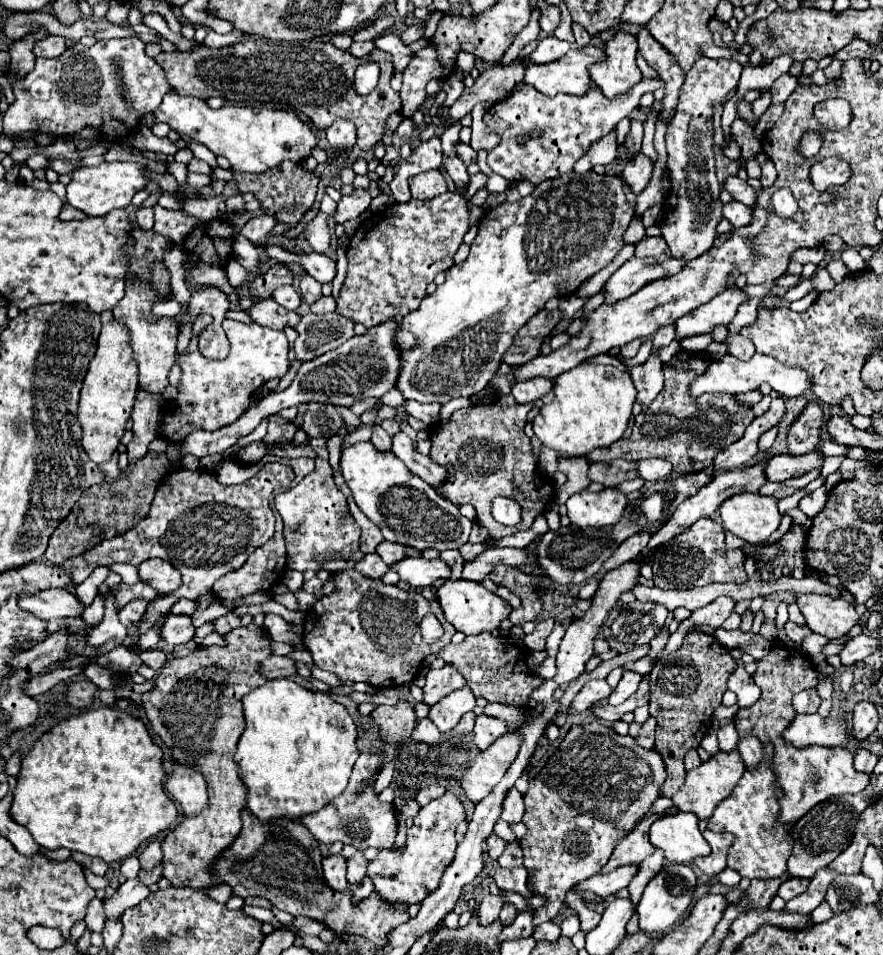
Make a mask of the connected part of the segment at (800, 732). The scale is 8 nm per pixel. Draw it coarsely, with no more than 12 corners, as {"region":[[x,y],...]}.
{"region":[[799,714],[781,734],[795,748],[843,746],[843,718]]}

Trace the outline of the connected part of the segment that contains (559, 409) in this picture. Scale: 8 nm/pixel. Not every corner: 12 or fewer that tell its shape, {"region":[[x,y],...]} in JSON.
{"region":[[593,362],[555,380],[533,420],[541,444],[587,456],[617,442],[637,394]]}

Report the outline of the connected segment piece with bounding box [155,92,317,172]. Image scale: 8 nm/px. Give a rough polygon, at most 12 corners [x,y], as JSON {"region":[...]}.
{"region":[[167,92],[155,118],[235,172],[301,162],[317,146],[297,114]]}

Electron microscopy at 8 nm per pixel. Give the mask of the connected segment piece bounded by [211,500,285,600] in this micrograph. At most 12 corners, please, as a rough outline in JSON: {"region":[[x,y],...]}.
{"region":[[273,500],[275,533],[211,592],[235,600],[269,592],[285,568],[283,524]]}

